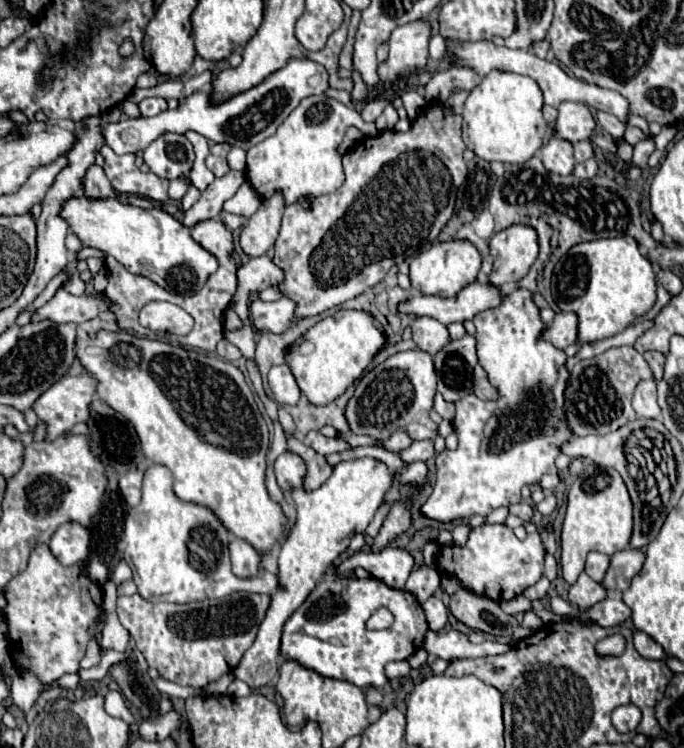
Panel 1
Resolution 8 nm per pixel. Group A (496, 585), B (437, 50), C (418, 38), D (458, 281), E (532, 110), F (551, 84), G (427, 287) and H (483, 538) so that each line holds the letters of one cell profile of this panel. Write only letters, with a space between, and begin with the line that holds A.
A H
B
C
D G
E
F

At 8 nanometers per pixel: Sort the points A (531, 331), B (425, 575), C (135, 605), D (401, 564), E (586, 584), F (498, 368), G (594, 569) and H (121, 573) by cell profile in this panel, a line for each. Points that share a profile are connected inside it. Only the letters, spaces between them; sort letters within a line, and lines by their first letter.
A F
B
C
D
E
G
H

